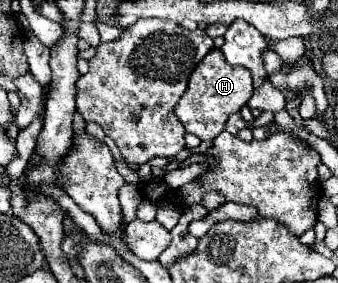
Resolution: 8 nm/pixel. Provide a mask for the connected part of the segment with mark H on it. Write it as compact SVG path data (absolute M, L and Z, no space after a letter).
M211 49L205 59L195 67L189 77L189 87L175 107L177 119L183 123L187 133L197 135L201 141L211 141L225 129L229 115L237 113L253 95L253 81L249 69L241 65L229 65L221 49Z

